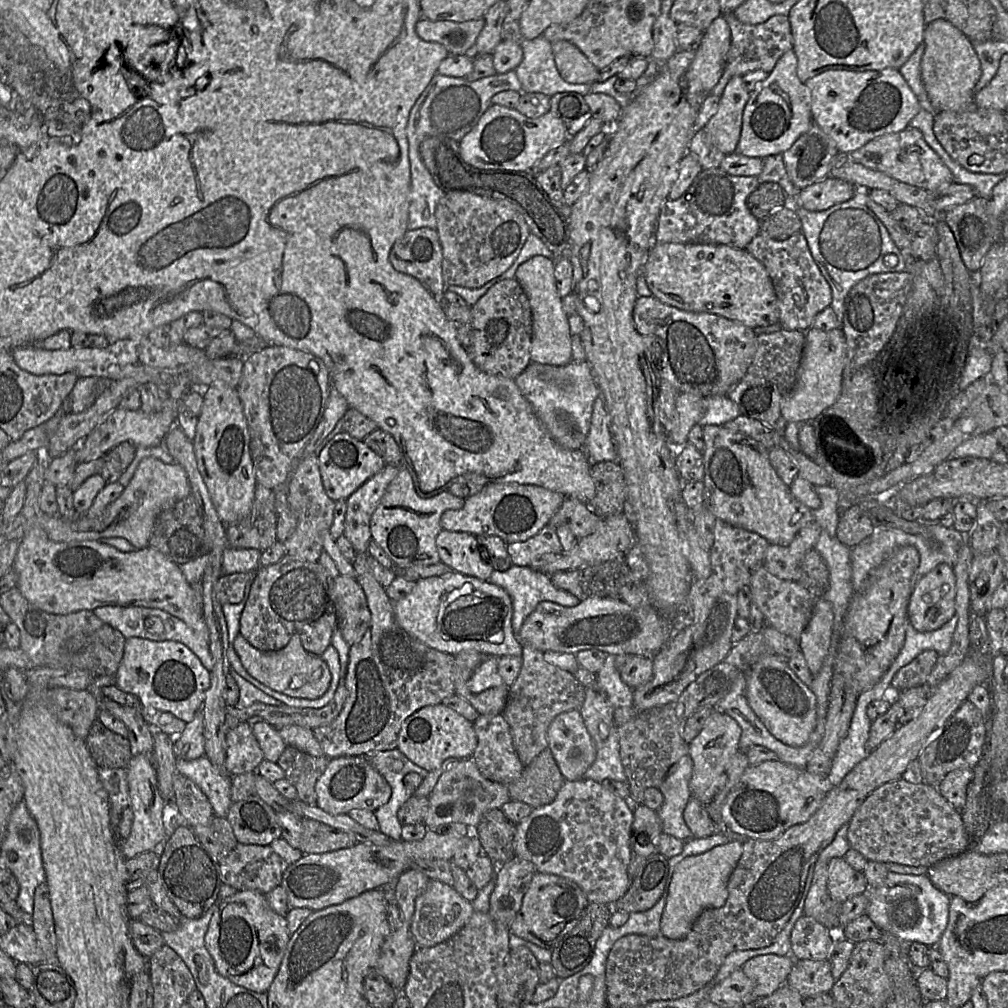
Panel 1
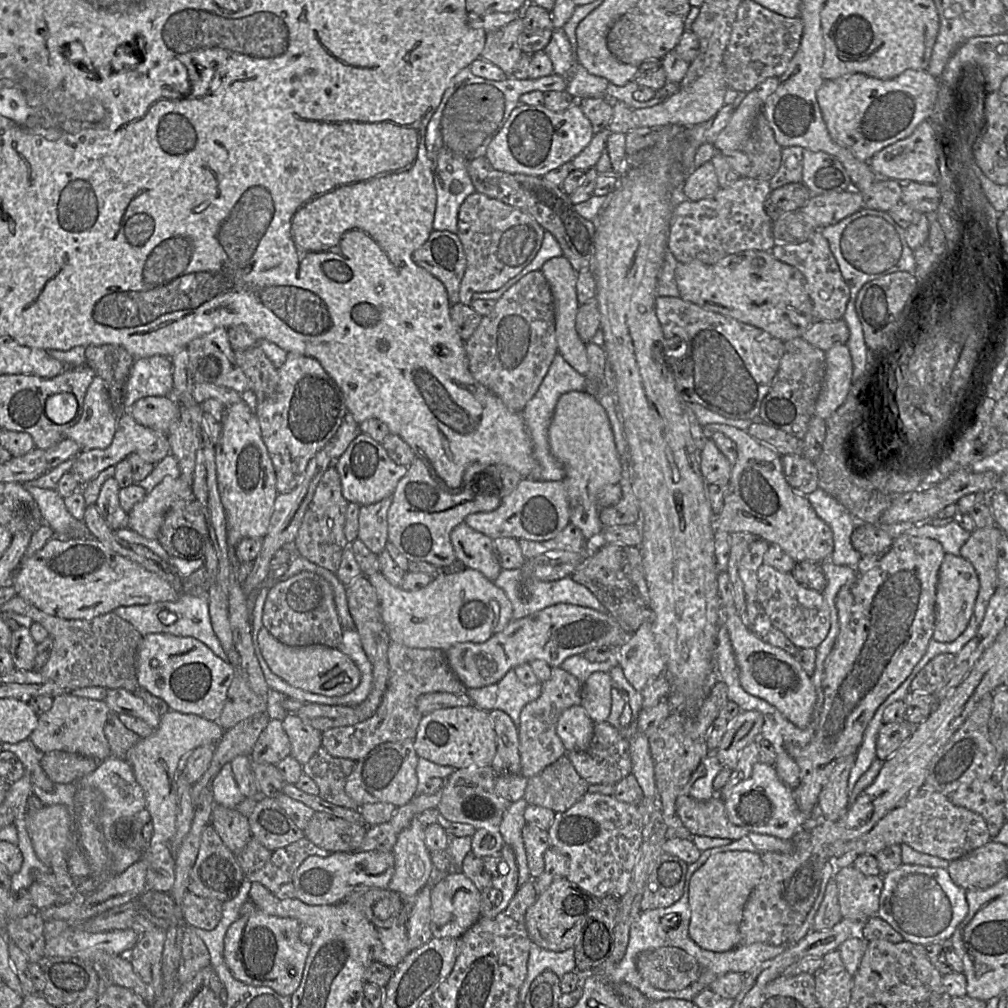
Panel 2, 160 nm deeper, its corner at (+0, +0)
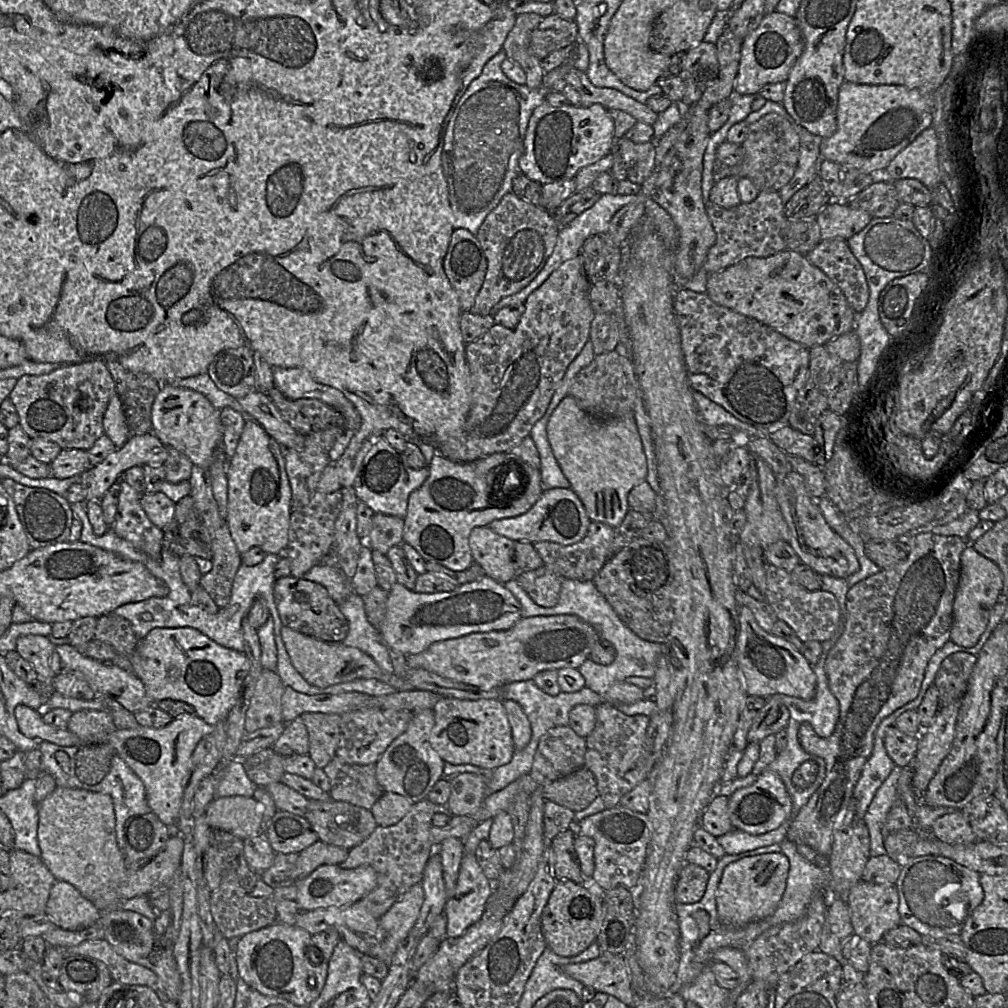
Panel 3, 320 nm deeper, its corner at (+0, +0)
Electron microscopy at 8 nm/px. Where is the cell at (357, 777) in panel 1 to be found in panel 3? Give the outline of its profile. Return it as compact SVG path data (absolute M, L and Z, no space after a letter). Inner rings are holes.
M433 708L417 711L408 729L387 747L375 763L376 779L384 792L397 793L414 804L426 799L436 782L443 778L445 762L430 744L434 724Z

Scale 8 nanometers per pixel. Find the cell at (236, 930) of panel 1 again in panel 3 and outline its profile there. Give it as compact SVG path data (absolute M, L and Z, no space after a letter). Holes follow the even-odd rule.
M274 922L238 938L234 947L238 977L266 996L280 997L295 1005L308 1007L320 995L328 972L328 960L323 960L320 950L310 944L311 936L295 925Z

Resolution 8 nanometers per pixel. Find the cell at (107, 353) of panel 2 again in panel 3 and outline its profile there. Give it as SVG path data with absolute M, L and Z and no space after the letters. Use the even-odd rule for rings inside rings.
M116 361L105 363L115 382L130 434L152 433L151 409L162 383L148 374L126 370Z

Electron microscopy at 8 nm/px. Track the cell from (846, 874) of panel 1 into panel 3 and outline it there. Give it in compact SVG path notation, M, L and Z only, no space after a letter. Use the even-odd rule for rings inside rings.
M862 879L849 889L845 902L849 906L856 938L863 938L871 944L876 944L882 942L887 931L902 925L898 911L899 895L895 885L873 884Z

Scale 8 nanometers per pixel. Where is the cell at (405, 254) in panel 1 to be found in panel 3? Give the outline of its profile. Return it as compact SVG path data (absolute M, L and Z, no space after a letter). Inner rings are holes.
M455 229L443 261L443 267L450 284L458 295L462 312L471 312L487 271L487 259L477 237L467 229Z

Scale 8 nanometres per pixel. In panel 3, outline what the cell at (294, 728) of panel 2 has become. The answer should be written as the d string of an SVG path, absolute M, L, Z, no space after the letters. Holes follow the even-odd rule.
M304 713L298 717L306 726L309 736L309 753L317 768L324 768L336 757L341 737L339 714Z

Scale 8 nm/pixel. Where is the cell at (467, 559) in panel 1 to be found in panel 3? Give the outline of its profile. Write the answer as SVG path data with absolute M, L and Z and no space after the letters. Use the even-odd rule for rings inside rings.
M487 526L475 527L469 535L469 546L474 563L479 564L488 577L499 583L516 578L519 573L514 563L516 542Z

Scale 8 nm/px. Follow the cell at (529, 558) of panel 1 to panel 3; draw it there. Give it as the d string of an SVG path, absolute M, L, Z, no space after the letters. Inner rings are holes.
M591 522L586 536L571 545L561 545L549 541L533 543L544 564L563 578L579 581L592 581L609 558L609 547L615 528L601 522Z

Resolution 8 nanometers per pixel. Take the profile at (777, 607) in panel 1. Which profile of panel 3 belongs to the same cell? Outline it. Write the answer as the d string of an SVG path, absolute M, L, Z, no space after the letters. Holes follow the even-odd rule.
M768 563L765 573L766 601L775 611L777 618L786 622L802 642L816 640L823 643L834 635L840 619L840 606L832 593L822 589L806 590L792 579L789 572Z

